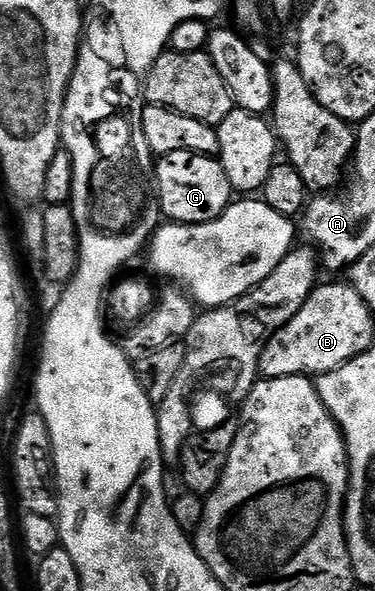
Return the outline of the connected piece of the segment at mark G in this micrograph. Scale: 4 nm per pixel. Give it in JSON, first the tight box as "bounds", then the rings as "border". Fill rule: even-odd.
{"bounds":[152,151,232,223],"border":[[[191,151],[163,155],[153,168],[152,183],[156,188],[156,202],[161,214],[171,223],[210,223],[224,214],[232,202],[228,177],[221,162],[213,155]]]}

